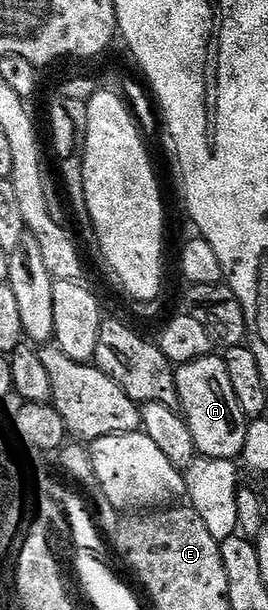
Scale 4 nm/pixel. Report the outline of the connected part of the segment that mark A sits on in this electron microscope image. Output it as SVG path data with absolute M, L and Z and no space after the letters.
M224 356L200 357L176 370L179 409L189 424L197 452L202 457L237 459L245 452L250 418L239 407Z

